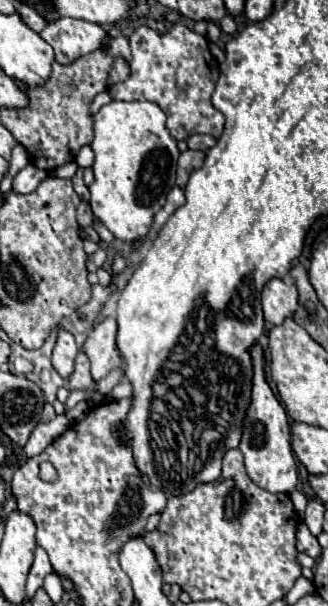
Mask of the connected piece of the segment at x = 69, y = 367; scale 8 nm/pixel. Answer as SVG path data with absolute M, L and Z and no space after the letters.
M60 331L54 353L52 353L52 365L64 381L68 381L70 375L74 373L76 353L78 353L78 345L76 345L74 337L68 331Z

